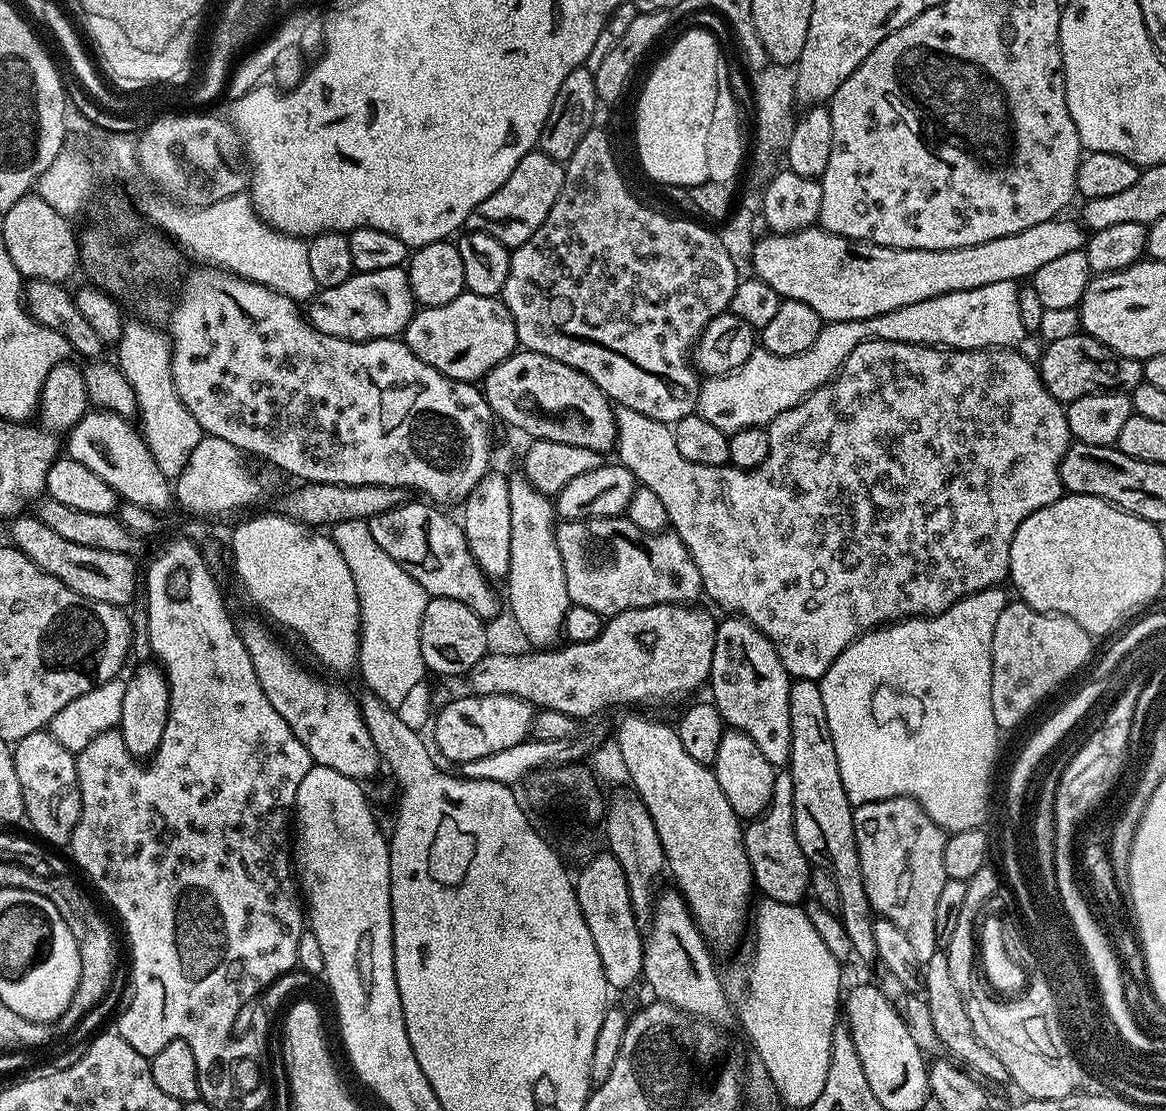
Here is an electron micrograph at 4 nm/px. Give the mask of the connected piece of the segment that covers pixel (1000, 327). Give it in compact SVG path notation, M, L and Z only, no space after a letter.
M1017 281L990 282L990 286L978 286L972 290L958 290L948 294L938 294L936 298L926 298L926 302L914 302L910 306L902 306L898 310L890 310L886 314L878 314L869 320L834 320L821 327L818 338L810 350L802 350L802 354L779 356L770 354L762 346L758 346L734 370L721 376L709 376L700 385L696 412L706 422L718 426L718 430L729 434L743 428L762 428L767 426L782 410L790 410L798 406L814 390L824 387L836 377L841 366L850 358L854 346L867 340L893 340L907 344L926 344L955 348L959 351L975 348L1010 348L1015 349L1026 333L1023 330L1018 306L1019 287Z

